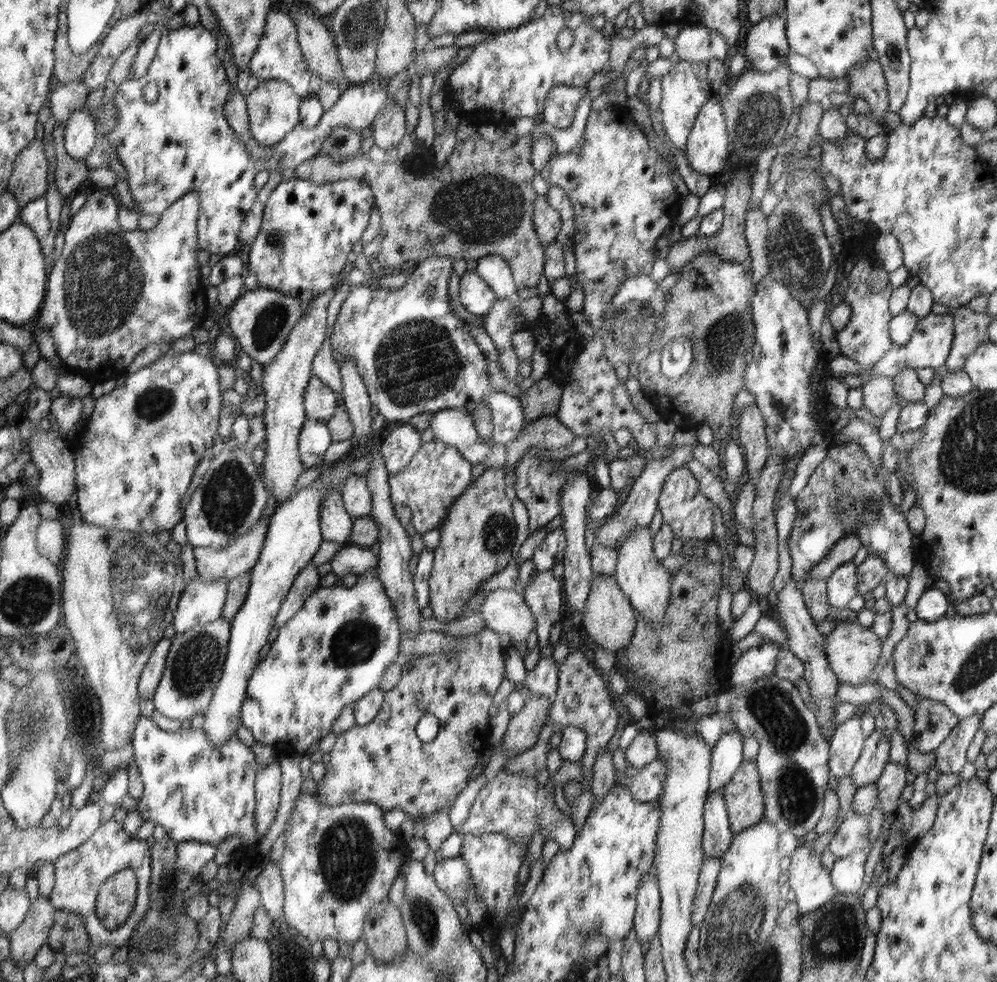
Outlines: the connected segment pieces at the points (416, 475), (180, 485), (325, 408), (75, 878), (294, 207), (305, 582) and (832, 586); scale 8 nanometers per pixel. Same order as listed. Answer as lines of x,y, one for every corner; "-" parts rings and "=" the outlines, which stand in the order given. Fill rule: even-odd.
433,439
420,446
408,467
404,471
390,475
390,500
392,504
404,504
411,508
411,522
416,533
423,536
434,528
442,526
448,511
454,506
455,500
470,487
472,480
472,464
458,449
443,441
=
170,349
167,353
160,355
159,359
138,370
131,377
126,376
125,381
120,386
115,387
109,394
98,398
92,415
84,423
88,430
86,436
82,441
74,444
75,487
77,487
77,493
75,494
77,499
76,511
81,512
81,518
90,524
99,525
100,528
128,530
128,532
138,535
142,533
156,534
160,530
171,531
181,521
180,500
186,494
186,490
188,490
188,486
194,478
194,468
214,447
214,436
216,436
216,430
218,430
218,416
220,416
220,408
222,408
220,396
222,396
220,380
218,380
216,366
212,362
208,362
206,358
194,354
194,350
180,353
=
312,375
307,384
303,405
306,406
307,419
325,422
334,417
334,413
338,409
338,396
317,376
=
113,817
104,824
100,824
91,838
82,846
59,856
53,865
55,866
55,882
48,898
55,911
64,910
84,917
82,921
84,921
86,933
89,934
90,945
93,950
108,945
119,949
128,943
138,924
144,920
144,914
146,914
151,903
151,849
146,841
134,839
127,835
122,823
116,822
116,817
-
125,868
131,868
138,881
137,905
123,926
108,929
98,919
94,906
102,884
112,874
=
298,177
283,180
272,191
263,211
262,222
248,252
247,270
257,276
259,288
267,288
294,296
304,302
332,288
344,266
348,264
348,252
362,238
370,212
374,208
371,186
358,179
333,180
322,184
=
312,562
299,573
295,579
294,586
291,588
290,594
284,599
280,607
279,614
275,620
274,626
279,629
285,622
288,622
296,612
302,608
304,601
319,587
320,573
=
853,560
827,578
827,597
834,608
847,608
858,594
858,565

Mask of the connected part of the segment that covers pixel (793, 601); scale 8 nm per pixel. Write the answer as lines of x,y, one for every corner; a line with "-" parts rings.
793,577
786,583
782,592
778,592
778,604
774,606
780,613
780,621
787,632
787,648
797,656
805,666
804,680
808,683
811,699
814,701
816,716
818,717
821,731
824,738
829,741
835,731
834,712
836,712
836,691
838,691
839,681
834,671
830,668
828,657
825,651
825,636
818,631
817,623
810,616
803,594
800,589
801,582

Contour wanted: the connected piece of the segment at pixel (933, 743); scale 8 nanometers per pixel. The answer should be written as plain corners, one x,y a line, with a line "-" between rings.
921,698
915,711
914,746
923,753
935,751
959,724
959,718
945,704

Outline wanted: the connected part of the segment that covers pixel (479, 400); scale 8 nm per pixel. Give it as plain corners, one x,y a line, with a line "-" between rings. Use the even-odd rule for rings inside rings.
436,256
416,263
416,270
400,289
351,285
334,323
330,344
332,350
336,349
343,357
355,360
372,405
386,421
408,423
422,413
434,414
447,409
466,410
472,414
476,408
486,404
494,420
493,442
506,445
526,430
528,423
524,422
524,409
520,398
489,386
486,358
474,338
468,334
464,322
448,304
448,276
454,272
453,262
454,259
447,256
-
429,286
434,287
430,292

